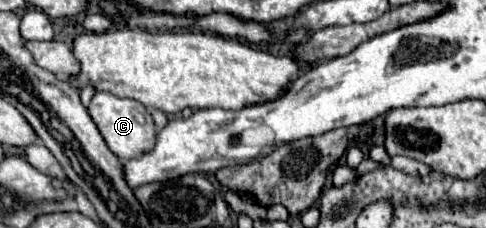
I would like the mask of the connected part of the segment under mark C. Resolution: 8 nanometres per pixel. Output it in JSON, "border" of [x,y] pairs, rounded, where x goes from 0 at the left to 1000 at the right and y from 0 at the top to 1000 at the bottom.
{"border":[[[200,404],[179,482],[191,535],[200,544],[204,579],[212,588],[224,658],[237,684],[245,684],[249,711],[265,711],[265,693],[286,693],[290,675],[298,675],[298,658],[315,658],[315,605],[323,605],[323,561],[315,509],[290,447],[265,430],[241,430],[224,404]]]}

